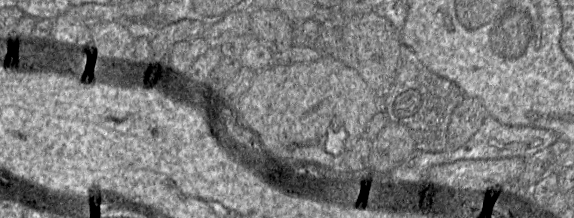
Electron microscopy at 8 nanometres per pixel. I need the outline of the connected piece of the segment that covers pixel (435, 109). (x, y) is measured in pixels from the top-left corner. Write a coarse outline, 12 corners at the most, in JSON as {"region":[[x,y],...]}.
{"region":[[401,43],[384,97],[389,122],[416,150],[447,148],[450,116],[465,95]]}

